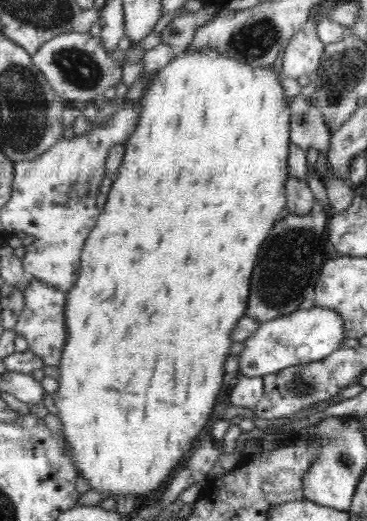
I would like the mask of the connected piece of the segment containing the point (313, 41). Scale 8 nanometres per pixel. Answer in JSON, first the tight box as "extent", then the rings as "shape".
{"extent":[282,18,325,79],"shape":[[[316,18],[307,19],[302,29],[292,36],[282,57],[283,77],[298,79],[302,75],[314,77],[321,63],[325,46],[316,34]]]}

